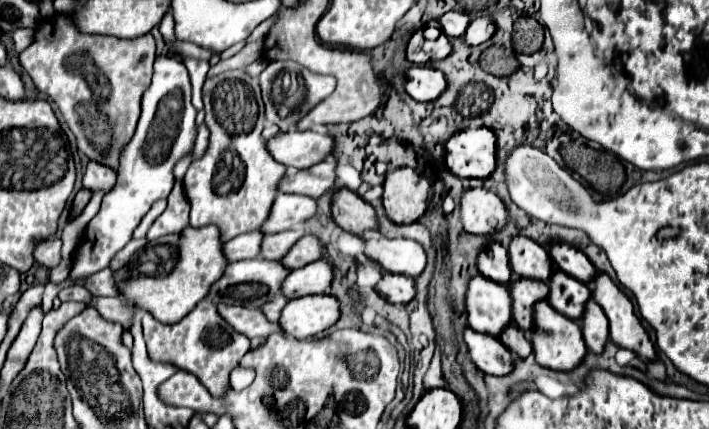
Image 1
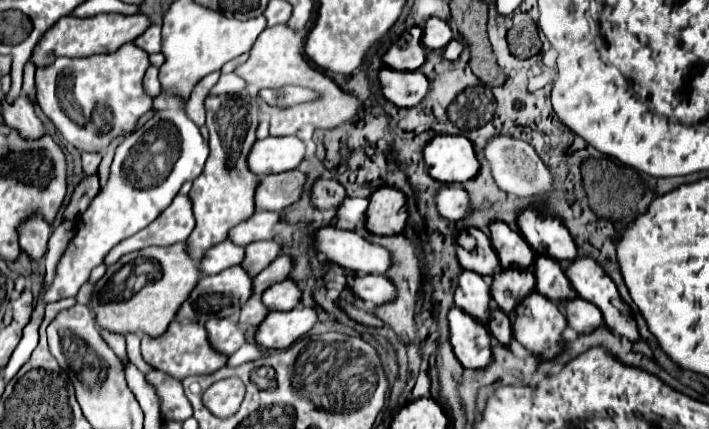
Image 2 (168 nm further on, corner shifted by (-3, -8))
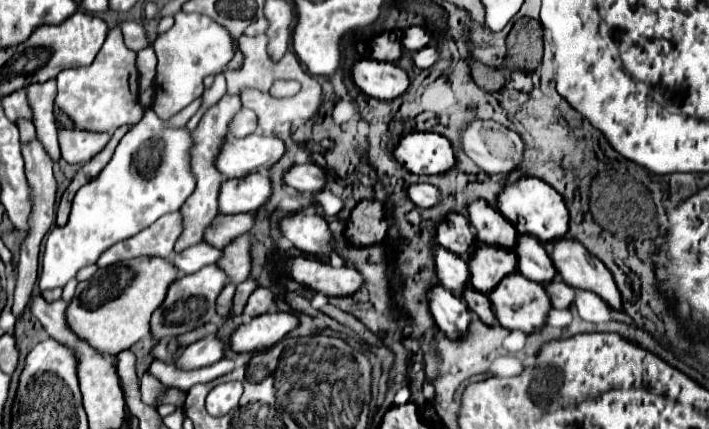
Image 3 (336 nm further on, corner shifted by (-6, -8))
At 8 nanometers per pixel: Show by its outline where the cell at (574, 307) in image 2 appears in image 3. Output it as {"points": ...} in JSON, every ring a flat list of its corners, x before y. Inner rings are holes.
{"points":[[554,279,552,283,548,283,546,291,550,293,554,309,570,309,570,305,576,299,576,291,570,285,566,285,562,279]]}

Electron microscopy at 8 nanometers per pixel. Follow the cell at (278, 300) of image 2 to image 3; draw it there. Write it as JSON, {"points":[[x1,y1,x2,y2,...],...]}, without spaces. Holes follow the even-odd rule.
{"points":[[258,287,248,299,248,305,244,307,244,315,246,319,252,319,252,317,268,313,268,309,274,305,276,305,276,295,266,287]]}

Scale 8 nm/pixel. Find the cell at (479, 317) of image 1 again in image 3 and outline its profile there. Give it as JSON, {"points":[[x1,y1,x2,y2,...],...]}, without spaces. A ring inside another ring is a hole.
{"points":[[444,247,434,249,434,259,436,259,436,271,440,283,450,289,452,293,462,295,466,287,470,287,468,279,468,263,460,259,460,255,454,255,446,251]]}

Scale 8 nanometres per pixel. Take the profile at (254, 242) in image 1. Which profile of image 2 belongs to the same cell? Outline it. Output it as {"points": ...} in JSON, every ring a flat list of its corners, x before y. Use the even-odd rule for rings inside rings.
{"points":[[221,241,205,251,203,259,199,261,199,271,205,275,215,275,215,273,223,271,225,267,239,265,243,257,245,255,243,255,241,247,237,247,229,241]]}

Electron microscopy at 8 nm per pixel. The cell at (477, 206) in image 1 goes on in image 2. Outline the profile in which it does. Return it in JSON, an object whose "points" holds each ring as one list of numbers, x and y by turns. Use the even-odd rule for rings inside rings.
{"points":[[443,185,435,195,435,205,441,217,449,221,459,221,469,215,469,197,465,191,453,185]]}

